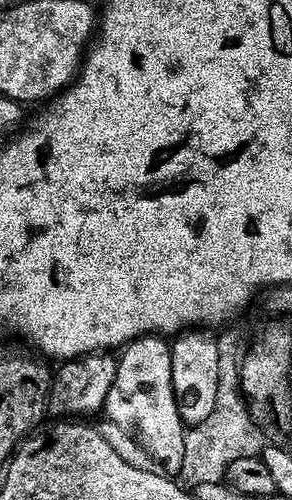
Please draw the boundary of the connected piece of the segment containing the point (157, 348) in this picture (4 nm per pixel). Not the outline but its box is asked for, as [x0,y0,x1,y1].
[101,334,185,477]

